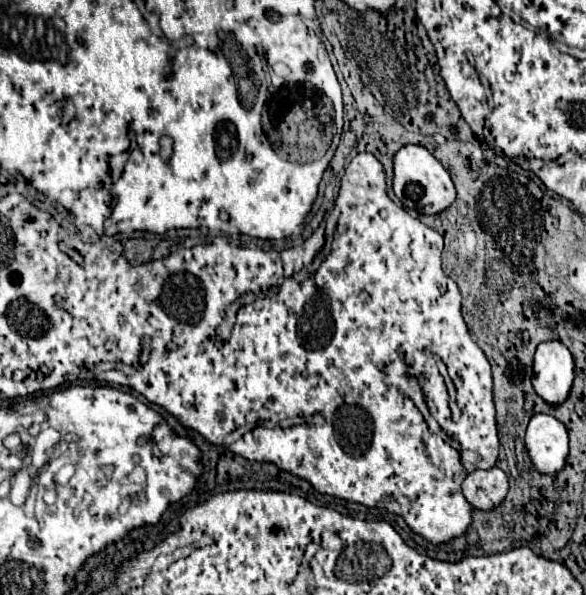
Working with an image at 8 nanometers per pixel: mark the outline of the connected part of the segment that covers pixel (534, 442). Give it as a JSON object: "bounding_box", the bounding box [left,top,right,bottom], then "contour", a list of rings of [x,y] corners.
{"bounding_box":[526,414,568,474],"contour":[[[548,414],[532,416],[526,430],[526,448],[536,470],[544,474],[558,472],[568,456],[566,426]]]}

